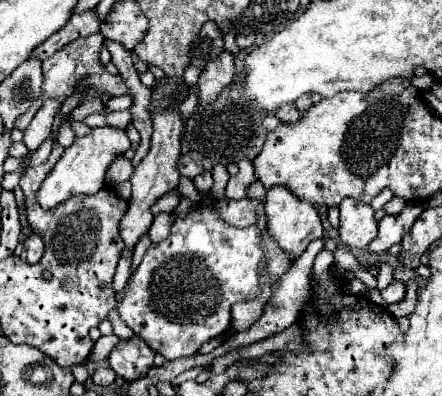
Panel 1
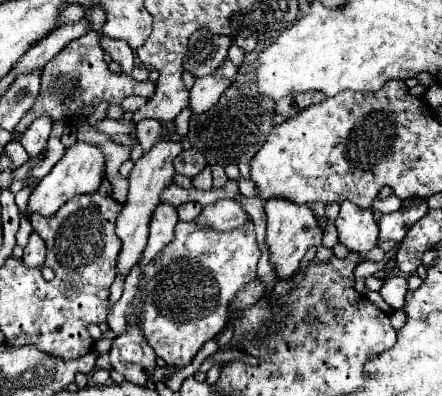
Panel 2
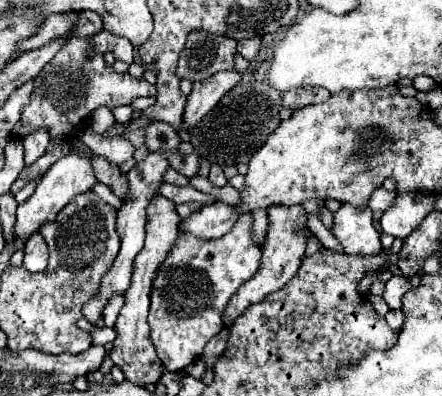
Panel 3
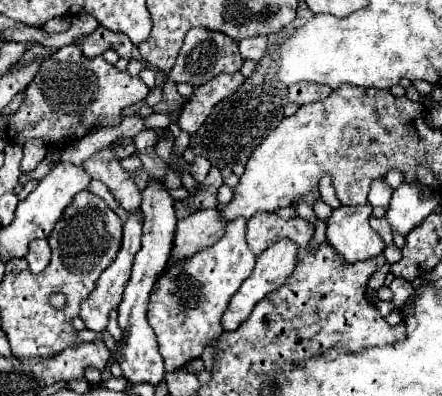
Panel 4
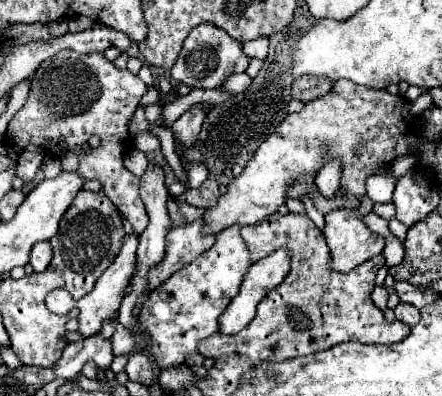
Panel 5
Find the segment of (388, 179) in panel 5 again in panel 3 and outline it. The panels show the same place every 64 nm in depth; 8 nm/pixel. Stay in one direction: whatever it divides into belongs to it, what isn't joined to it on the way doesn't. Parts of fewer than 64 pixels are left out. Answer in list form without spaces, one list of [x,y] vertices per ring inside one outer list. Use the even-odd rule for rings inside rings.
[[[382,186],[380,188],[376,188],[376,192],[370,196],[370,202],[368,202],[368,206],[372,208],[372,210],[388,210],[390,206],[392,206],[392,202],[394,202],[394,198],[396,198],[396,192],[388,192],[388,190],[384,190]]]

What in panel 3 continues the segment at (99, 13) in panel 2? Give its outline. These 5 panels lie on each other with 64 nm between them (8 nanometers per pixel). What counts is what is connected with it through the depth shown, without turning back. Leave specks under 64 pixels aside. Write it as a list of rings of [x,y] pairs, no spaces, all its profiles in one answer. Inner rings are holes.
[[[82,12],[70,32],[72,32],[72,36],[94,36],[94,34],[98,34],[102,28],[104,28],[104,26],[102,26],[100,16],[96,16],[94,12]]]

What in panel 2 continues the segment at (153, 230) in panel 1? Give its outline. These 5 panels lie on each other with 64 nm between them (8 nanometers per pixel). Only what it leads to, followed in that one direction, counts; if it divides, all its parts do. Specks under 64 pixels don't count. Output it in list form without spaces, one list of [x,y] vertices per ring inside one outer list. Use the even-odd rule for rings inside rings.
[[[158,204],[156,212],[152,212],[152,224],[150,224],[150,236],[148,246],[142,252],[140,258],[140,278],[144,276],[144,268],[158,256],[158,252],[172,242],[174,226],[178,224],[176,208],[170,204]]]

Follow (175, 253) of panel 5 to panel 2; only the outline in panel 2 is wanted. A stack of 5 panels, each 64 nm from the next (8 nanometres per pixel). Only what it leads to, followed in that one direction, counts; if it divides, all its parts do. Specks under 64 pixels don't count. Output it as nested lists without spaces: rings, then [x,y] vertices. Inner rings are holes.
[[[226,198],[226,200],[218,200],[216,204],[204,206],[204,210],[196,218],[196,222],[200,224],[200,228],[230,232],[234,228],[240,228],[244,224],[246,216],[248,214],[240,208],[240,204],[236,200]]]

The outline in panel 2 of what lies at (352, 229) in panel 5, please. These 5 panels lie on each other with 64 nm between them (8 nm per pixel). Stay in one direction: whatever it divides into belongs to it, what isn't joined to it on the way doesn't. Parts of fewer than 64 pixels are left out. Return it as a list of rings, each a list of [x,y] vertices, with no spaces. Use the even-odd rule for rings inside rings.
[[[346,200],[340,204],[340,214],[334,224],[340,234],[338,240],[350,252],[370,252],[378,242],[378,224],[374,222],[370,208],[356,208],[356,204]]]

